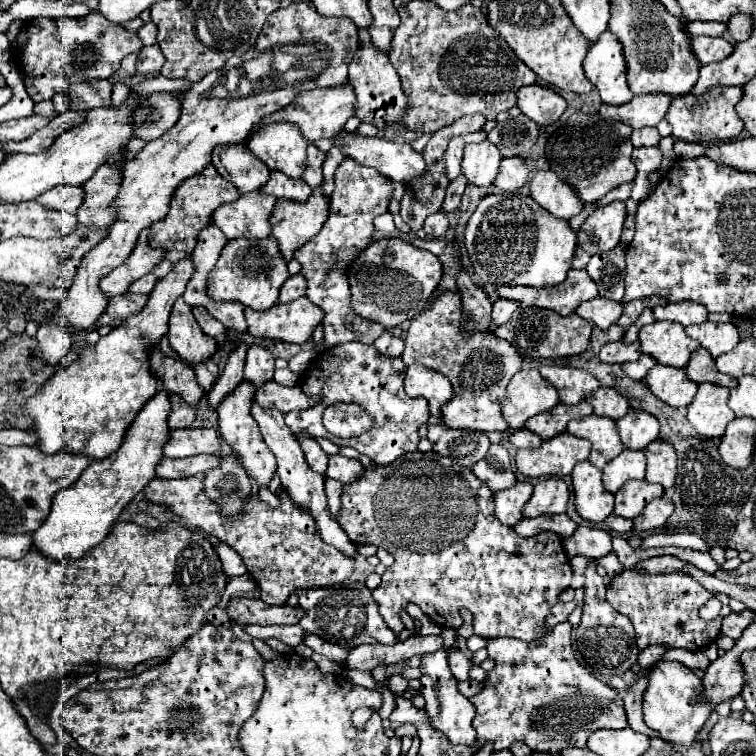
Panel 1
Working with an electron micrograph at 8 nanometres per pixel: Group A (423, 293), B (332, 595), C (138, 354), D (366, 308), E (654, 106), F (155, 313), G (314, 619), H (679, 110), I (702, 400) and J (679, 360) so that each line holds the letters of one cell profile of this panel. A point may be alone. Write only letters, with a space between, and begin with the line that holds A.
A D
B G
C F
E
H
I
J

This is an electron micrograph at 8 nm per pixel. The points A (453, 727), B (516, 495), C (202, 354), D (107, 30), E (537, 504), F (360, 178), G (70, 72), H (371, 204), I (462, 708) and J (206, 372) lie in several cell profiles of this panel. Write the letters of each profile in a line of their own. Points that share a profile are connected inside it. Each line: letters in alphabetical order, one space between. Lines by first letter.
A I
B
C
D G
E
F H
J

